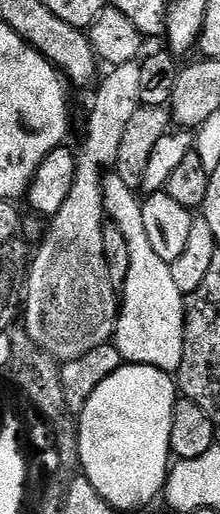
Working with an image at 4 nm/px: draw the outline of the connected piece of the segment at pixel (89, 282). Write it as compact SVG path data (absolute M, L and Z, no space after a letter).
M139 64L109 68L97 87L94 104L90 107L90 121L86 125L86 140L82 143L82 151L77 152L76 181L60 213L49 220L50 232L43 237L38 251L36 247L33 252L24 288L24 319L26 315L29 342L49 358L62 363L84 357L84 353L96 349L96 345L111 342L118 328L120 299L108 277L108 263L104 257L102 228L106 210L102 181L117 164L124 128L141 104Z

